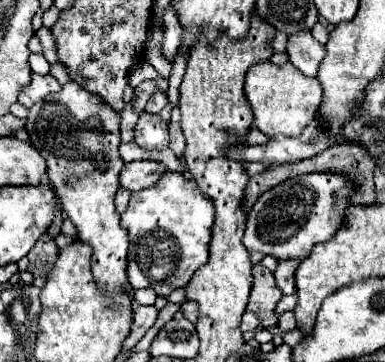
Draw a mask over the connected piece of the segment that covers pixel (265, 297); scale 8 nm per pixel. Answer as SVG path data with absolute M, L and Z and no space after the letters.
M256 264L252 268L252 276L254 276L254 284L252 284L250 300L248 300L248 310L252 310L260 318L264 328L270 328L276 324L274 308L276 308L278 300L282 298L282 294L276 288L274 274L270 270L266 270L264 266Z

